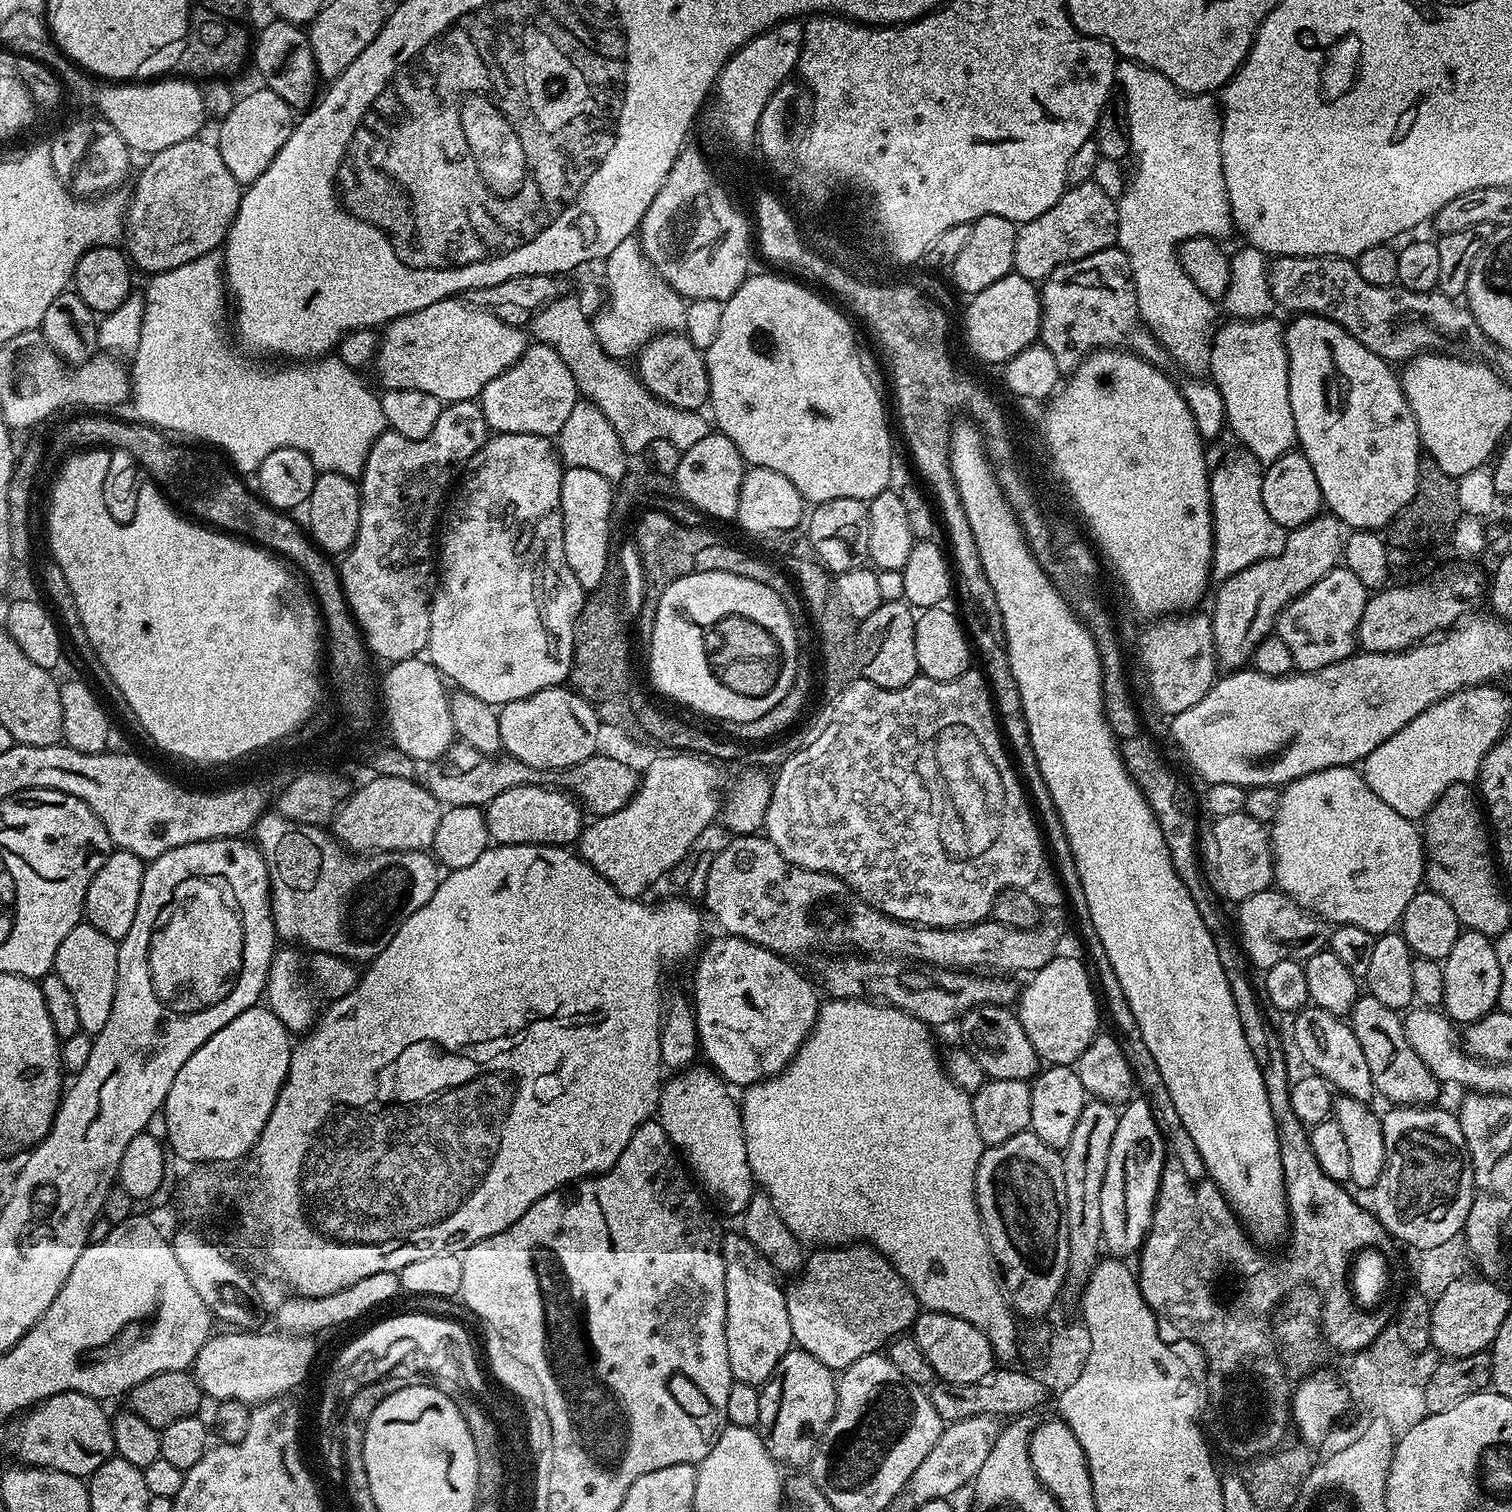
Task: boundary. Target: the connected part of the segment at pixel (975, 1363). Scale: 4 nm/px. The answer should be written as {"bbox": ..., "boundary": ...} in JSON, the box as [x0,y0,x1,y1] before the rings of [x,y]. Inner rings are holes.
{"bbox":[910,1310,994,1386],"boundary":[[[924,1310],[917,1315],[910,1332],[916,1337],[922,1354],[926,1354],[926,1362],[930,1362],[933,1373],[949,1386],[979,1382],[992,1372],[994,1357],[986,1334],[962,1318]]]}

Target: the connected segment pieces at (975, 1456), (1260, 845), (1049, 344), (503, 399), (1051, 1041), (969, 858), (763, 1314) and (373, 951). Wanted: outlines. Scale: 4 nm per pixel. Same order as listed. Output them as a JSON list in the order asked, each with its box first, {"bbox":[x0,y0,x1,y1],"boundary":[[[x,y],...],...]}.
[{"bbox":[904,1416,1000,1508],"boundary":[[[975,1416],[945,1425],[933,1450],[911,1475],[905,1488],[904,1498],[910,1502],[909,1505],[915,1508],[928,1501],[949,1499],[962,1486],[967,1487],[992,1450],[1000,1429],[999,1421],[992,1416]]]},{"bbox":[1212,812,1276,902],"boundary":[[[1245,812],[1215,817],[1212,840],[1216,843],[1216,872],[1220,875],[1220,888],[1233,902],[1250,898],[1262,890],[1273,887],[1276,861],[1272,854],[1269,829],[1250,818]]]},{"bbox":[1038,246,1165,370],"boundary":[[[1118,246],[1058,266],[1038,291],[1042,310],[1039,343],[1054,354],[1061,370],[1076,369],[1085,356],[1101,348],[1131,350],[1154,365],[1165,363],[1163,346],[1140,319],[1130,262]]]},{"bbox":[478,343,578,438],"boundary":[[[529,343],[528,348],[498,378],[486,382],[478,403],[493,433],[532,434],[556,438],[578,401],[574,374],[548,344]]]},{"bbox":[1018,954,1101,1065],"boundary":[[[1057,954],[1052,957],[1050,962],[1046,962],[1046,966],[1042,966],[1037,972],[1031,973],[1029,980],[1032,981],[1025,988],[1023,985],[1019,989],[1018,1005],[1020,1004],[1020,1008],[1018,1007],[1018,1015],[1022,1022],[1022,1030],[1026,1030],[1026,1038],[1030,1038],[1030,1043],[1033,1044],[1034,1050],[1045,1065],[1075,1065],[1086,1050],[1086,1046],[1090,1046],[1092,1039],[1101,1031],[1100,1008],[1096,1005],[1098,992],[1094,987],[1089,965],[1085,961],[1084,964],[1076,956]]]},{"bbox":[763,670,1046,928],"boundary":[[[969,670],[956,680],[935,680],[918,674],[901,688],[874,686],[874,682],[857,678],[835,700],[832,721],[805,748],[797,747],[792,755],[783,757],[774,772],[770,806],[766,810],[763,831],[768,841],[791,864],[839,876],[853,892],[884,916],[926,928],[963,928],[969,924],[979,924],[991,917],[994,898],[999,892],[1007,888],[1027,889],[1032,886],[1028,884],[1039,878],[1044,856],[1046,860],[1046,844],[1037,817],[1030,807],[1025,785],[1006,751],[998,727],[997,710],[983,671]]]},{"bbox":[721,1231,792,1385],"boundary":[[[739,1231],[721,1239],[726,1266],[726,1350],[730,1354],[733,1381],[764,1385],[776,1373],[782,1354],[792,1347],[790,1314],[786,1314],[786,1292],[776,1279],[778,1273],[764,1255]]]},{"bbox":[254,810,438,962],"boundary":[[[275,810],[265,811],[264,815],[258,817],[254,825],[255,832],[254,843],[264,853],[264,861],[268,867],[268,884],[272,888],[272,921],[276,927],[277,937],[281,941],[292,946],[299,946],[301,949],[308,948],[307,950],[312,952],[325,952],[331,956],[340,956],[344,960],[353,962],[361,962],[360,960],[370,962],[375,956],[382,954],[382,950],[386,950],[390,938],[394,938],[394,934],[398,934],[398,926],[402,926],[402,922],[406,922],[406,918],[410,918],[410,914],[414,914],[414,910],[418,910],[422,906],[426,906],[426,902],[430,902],[438,883],[438,875],[436,876],[438,865],[427,851],[373,852],[371,854],[353,855],[332,835],[331,831],[325,830],[321,825],[299,824],[293,820],[287,820]]]}]

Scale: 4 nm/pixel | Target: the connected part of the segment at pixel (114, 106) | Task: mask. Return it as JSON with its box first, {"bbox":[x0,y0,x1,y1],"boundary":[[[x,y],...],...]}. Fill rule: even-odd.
{"bbox":[93,78,204,154],"boundary":[[[156,78],[151,82],[112,82],[93,94],[99,115],[122,134],[133,153],[153,154],[174,143],[201,135],[204,128],[204,96],[201,85],[188,78]]]}

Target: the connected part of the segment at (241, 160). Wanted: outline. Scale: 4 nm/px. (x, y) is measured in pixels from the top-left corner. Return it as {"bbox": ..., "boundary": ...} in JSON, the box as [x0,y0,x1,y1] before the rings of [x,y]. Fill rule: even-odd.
{"bbox":[218,87,294,186],"boundary":[[[268,87],[258,90],[249,96],[241,95],[229,113],[219,121],[220,140],[218,147],[227,169],[241,186],[247,186],[256,181],[274,162],[278,150],[286,146],[286,138],[290,138],[294,127],[294,110],[278,94]]]}

